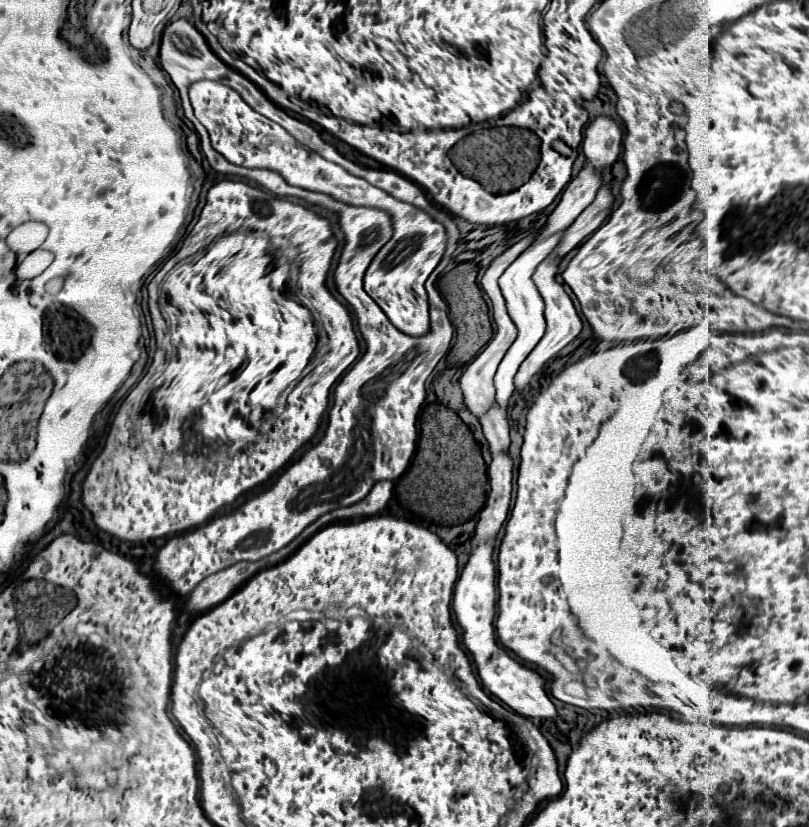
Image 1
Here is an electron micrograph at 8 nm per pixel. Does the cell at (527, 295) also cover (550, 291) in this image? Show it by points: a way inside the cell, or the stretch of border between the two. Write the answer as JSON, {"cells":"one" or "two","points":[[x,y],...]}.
{"cells":"two","points":[[517,374],[523,360],[529,356],[546,332],[544,300],[538,293],[537,286],[535,286],[532,277],[539,264],[554,253]]}

